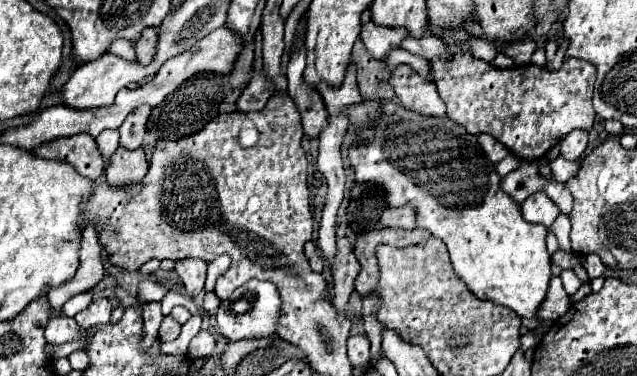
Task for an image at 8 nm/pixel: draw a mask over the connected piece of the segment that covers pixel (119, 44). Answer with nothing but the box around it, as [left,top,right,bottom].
[109,39,137,61]

